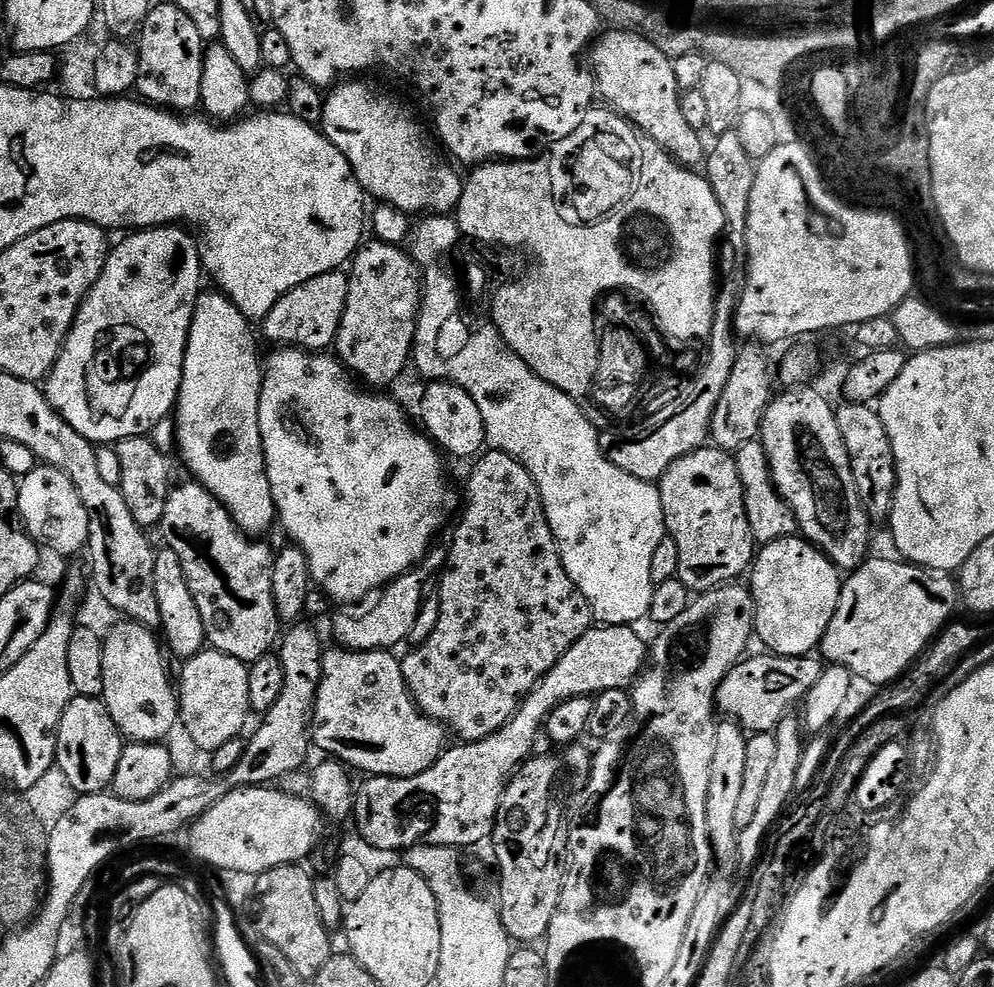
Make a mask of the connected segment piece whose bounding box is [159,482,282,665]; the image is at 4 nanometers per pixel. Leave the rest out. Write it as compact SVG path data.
M199 482L173 487L168 493L168 505L159 527L164 528L163 543L182 562L186 570L186 582L194 602L198 602L198 614L202 614L204 629L208 631L207 643L219 652L230 654L243 664L252 665L271 653L282 636L282 621L278 618L272 593L273 549L268 549L263 539L253 538L240 529L228 513L228 507Z

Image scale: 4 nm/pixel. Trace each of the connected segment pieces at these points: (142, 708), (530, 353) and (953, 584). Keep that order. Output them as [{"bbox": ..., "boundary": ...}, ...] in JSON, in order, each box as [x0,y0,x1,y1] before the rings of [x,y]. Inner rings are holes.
[{"bbox":[102,622,178,742],"boundary":[[[123,622],[112,633],[105,635],[103,637],[104,643],[104,653],[102,654],[102,678],[105,679],[104,693],[102,699],[104,705],[108,707],[108,713],[110,718],[114,718],[114,722],[120,727],[121,733],[129,741],[132,742],[160,742],[163,741],[170,734],[170,728],[174,726],[176,720],[178,719],[178,692],[172,684],[168,681],[168,668],[164,665],[164,656],[166,657],[165,649],[162,647],[161,641],[158,639],[157,633],[153,631],[151,627],[148,627],[142,623],[135,622]]]},{"bbox":[454,139,726,401],"boundary":[[[647,139],[644,145],[646,148],[643,155],[644,172],[639,187],[637,187],[636,196],[632,196],[628,214],[610,218],[610,222],[602,222],[601,225],[591,227],[590,230],[570,228],[568,224],[564,224],[563,220],[553,211],[552,196],[549,195],[547,168],[544,167],[544,164],[531,164],[528,160],[494,160],[487,164],[473,167],[469,171],[472,173],[466,176],[464,180],[462,198],[454,210],[456,225],[460,227],[461,233],[467,239],[469,236],[469,241],[475,242],[476,240],[485,239],[504,241],[507,244],[522,244],[536,255],[536,260],[539,260],[539,267],[534,269],[532,280],[525,285],[519,286],[517,289],[505,289],[504,292],[500,293],[499,300],[490,300],[490,310],[492,310],[491,323],[493,327],[498,329],[500,336],[507,345],[520,355],[522,362],[526,362],[526,366],[530,366],[530,370],[535,376],[550,382],[550,386],[562,390],[562,394],[566,394],[571,400],[576,401],[579,396],[587,394],[589,389],[588,383],[592,377],[592,360],[596,357],[596,344],[592,344],[592,320],[589,307],[595,300],[600,298],[603,289],[632,287],[636,288],[636,291],[644,292],[644,295],[647,295],[649,300],[656,304],[656,308],[660,309],[660,313],[663,313],[664,325],[672,332],[672,336],[704,336],[704,332],[710,332],[712,329],[712,319],[716,309],[716,294],[718,291],[718,279],[716,280],[716,239],[720,235],[721,239],[726,232],[722,206],[718,206],[718,198],[714,198],[714,190],[710,186],[707,175],[700,173],[699,176],[699,171],[679,164],[674,157],[668,155],[666,150],[662,150],[662,146],[658,146],[658,142]]]},{"bbox":[819,558,958,686],"boundary":[[[869,558],[843,581],[840,605],[826,626],[826,634],[820,639],[819,655],[829,665],[841,664],[849,668],[857,681],[865,680],[875,686],[887,686],[900,679],[953,619],[952,611],[958,608],[958,584],[951,575],[921,568],[903,559],[875,560]]]}]

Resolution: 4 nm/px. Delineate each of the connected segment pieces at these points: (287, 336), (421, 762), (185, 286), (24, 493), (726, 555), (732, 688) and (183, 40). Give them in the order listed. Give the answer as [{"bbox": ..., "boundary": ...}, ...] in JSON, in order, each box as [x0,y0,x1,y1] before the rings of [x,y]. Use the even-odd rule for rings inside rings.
[{"bbox":[262,271,348,352],"boundary":[[[343,271],[318,274],[318,278],[310,278],[310,282],[302,282],[302,286],[294,286],[270,310],[270,314],[262,322],[264,336],[272,346],[291,346],[309,352],[324,352],[336,343],[338,326],[342,322],[342,314],[348,301],[348,277]]]},{"bbox":[311,646,446,776],"boundary":[[[343,646],[329,647],[324,653],[324,673],[312,715],[311,743],[351,769],[361,768],[368,776],[396,776],[399,772],[408,772],[411,776],[422,774],[422,770],[430,770],[430,766],[438,762],[446,747],[445,725],[421,712],[420,705],[408,693],[400,660],[392,655],[388,650],[356,652]]]},{"bbox":[46,226,202,446],"boundary":[[[165,226],[136,230],[125,236],[128,237],[117,248],[115,245],[109,251],[106,266],[102,270],[98,282],[94,282],[94,286],[88,292],[88,297],[82,302],[82,306],[72,323],[72,329],[68,331],[68,336],[64,339],[64,348],[58,354],[52,371],[46,377],[46,393],[50,406],[57,409],[65,422],[78,432],[83,433],[88,424],[87,435],[92,438],[104,436],[103,443],[108,446],[115,445],[116,441],[125,440],[131,436],[149,435],[152,428],[158,426],[158,422],[169,419],[173,415],[184,377],[184,355],[188,345],[192,315],[202,295],[202,287],[200,288],[200,276],[202,277],[200,245],[197,244],[195,235],[191,231],[180,226]]]},{"bbox":[18,466,90,556],"boundary":[[[37,466],[33,472],[26,474],[18,484],[18,515],[29,536],[40,545],[41,549],[57,552],[60,556],[72,556],[75,552],[82,553],[88,548],[90,534],[90,518],[87,516],[86,506],[82,504],[74,482],[58,468]]]},{"bbox":[658,446,758,594],"boundary":[[[715,446],[699,448],[671,464],[660,477],[658,487],[664,511],[664,527],[674,546],[678,546],[678,579],[696,594],[739,581],[740,575],[743,572],[745,575],[751,569],[758,545],[752,539],[750,522],[746,518],[742,478],[738,478],[735,455]]]},{"bbox":[716,654,825,734],"boundary":[[[812,654],[807,656],[763,655],[749,655],[747,658],[741,659],[740,663],[735,664],[726,674],[726,678],[722,678],[720,688],[716,691],[717,709],[725,717],[735,718],[740,727],[748,734],[757,732],[775,733],[779,723],[793,711],[792,707],[795,704],[797,707],[803,701],[804,697],[808,695],[808,691],[814,686],[814,682],[818,682],[818,678],[825,670],[825,665]]]},{"bbox":[135,2,206,114],"boundary":[[[174,2],[157,3],[146,14],[138,37],[140,57],[135,91],[139,99],[158,108],[188,114],[200,108],[202,98],[202,62],[206,42],[198,34],[193,20],[178,10]]]}]

